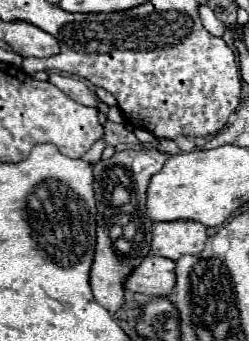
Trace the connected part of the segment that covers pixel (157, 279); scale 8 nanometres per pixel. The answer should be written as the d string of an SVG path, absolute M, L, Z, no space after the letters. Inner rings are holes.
M147 256L125 282L127 290L141 292L147 296L169 296L173 286L175 286L175 262L157 256Z

